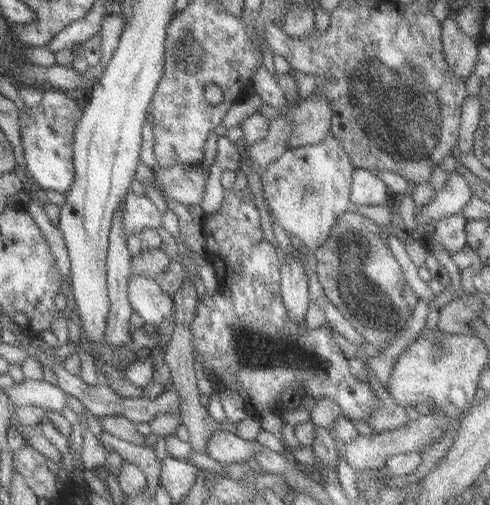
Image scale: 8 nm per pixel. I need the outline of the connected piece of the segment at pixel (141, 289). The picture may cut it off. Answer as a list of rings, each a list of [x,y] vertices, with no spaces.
[[[130,276],[127,292],[132,309],[142,317],[144,325],[158,327],[164,320],[173,317],[173,297],[162,291],[155,278]]]

